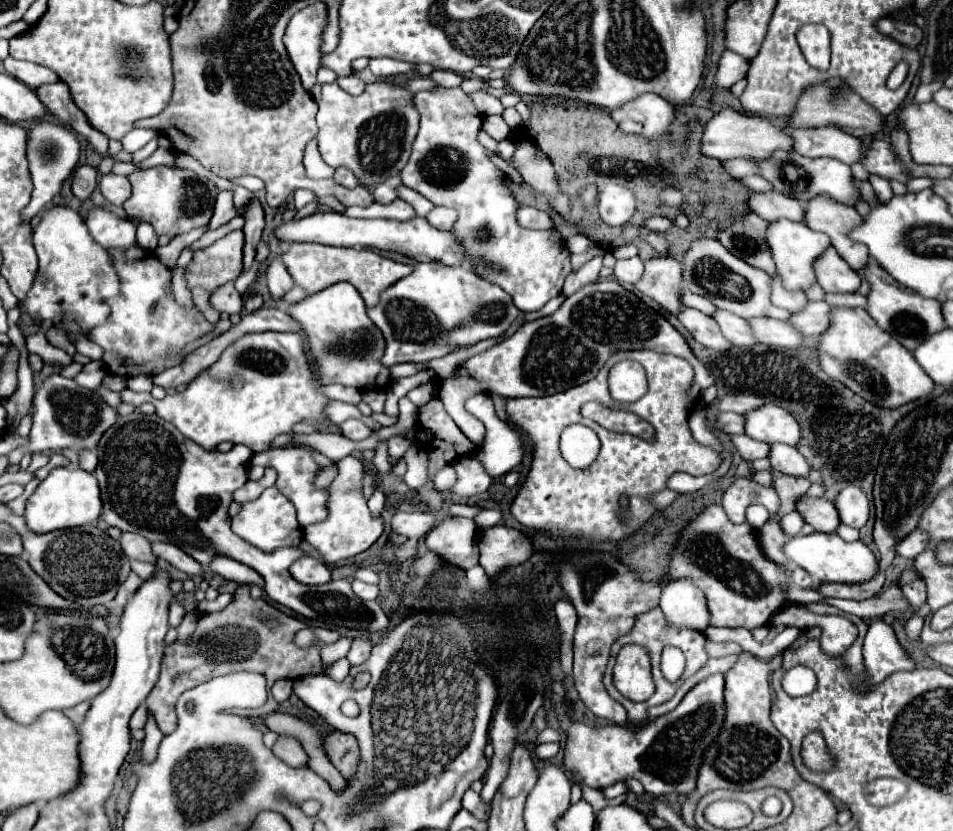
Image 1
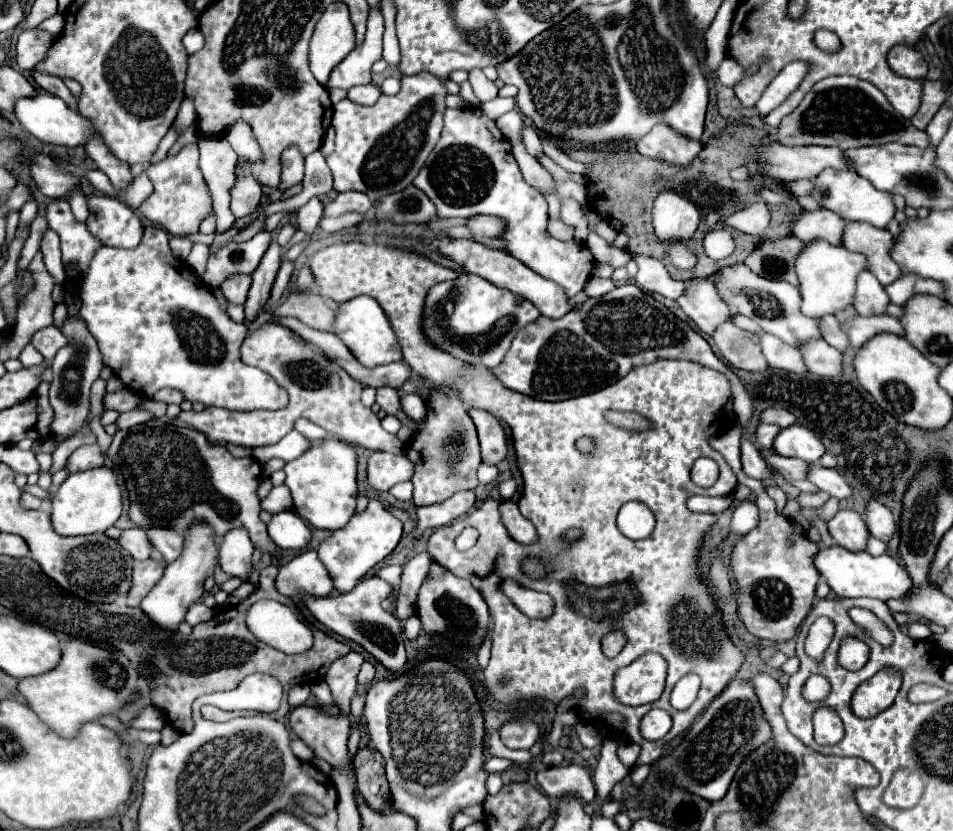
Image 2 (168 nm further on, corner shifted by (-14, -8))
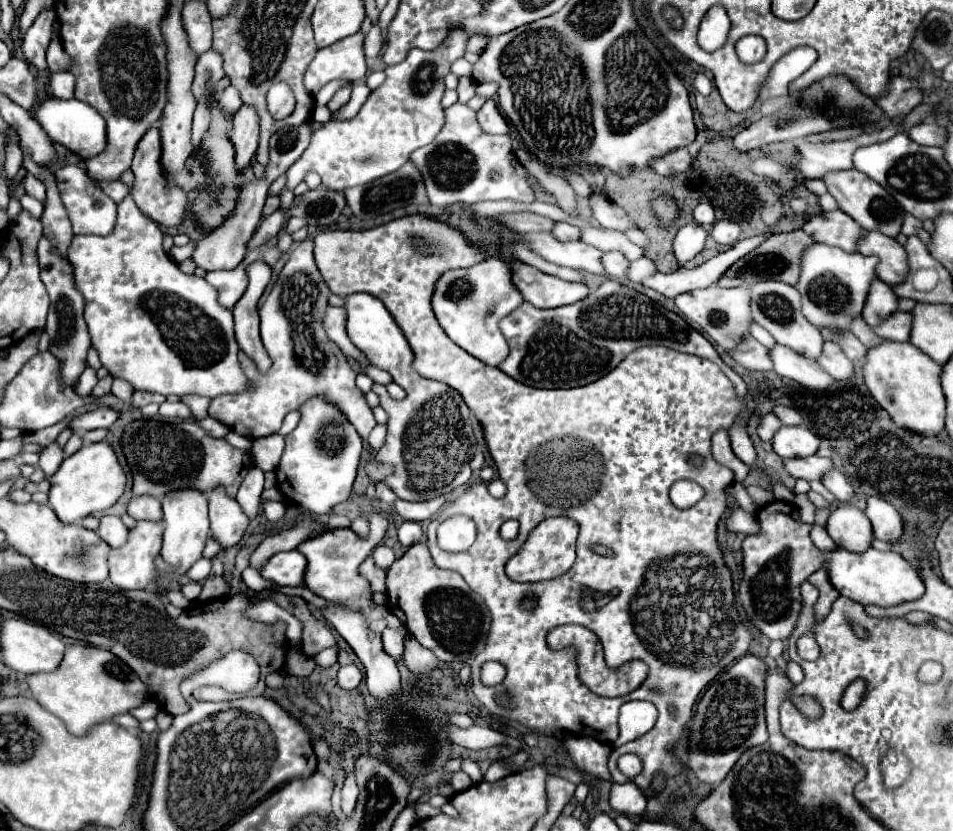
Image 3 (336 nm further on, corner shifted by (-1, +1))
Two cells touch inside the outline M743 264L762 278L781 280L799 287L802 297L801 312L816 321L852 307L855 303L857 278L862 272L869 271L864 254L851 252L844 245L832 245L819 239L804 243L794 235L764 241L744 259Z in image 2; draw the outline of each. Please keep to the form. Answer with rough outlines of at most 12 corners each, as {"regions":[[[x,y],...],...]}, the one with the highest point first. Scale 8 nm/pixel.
{"regions":[[[764,241],[743,264],[762,278],[799,287],[795,263],[807,243]],[[819,239],[797,255],[801,312],[852,307],[864,254]]]}

